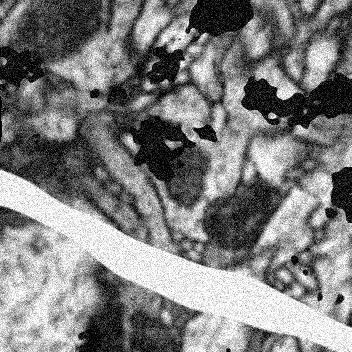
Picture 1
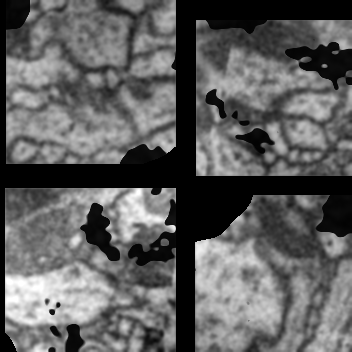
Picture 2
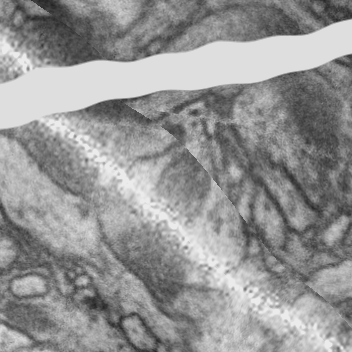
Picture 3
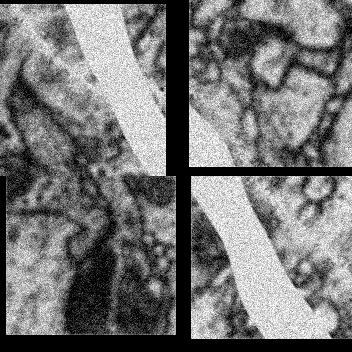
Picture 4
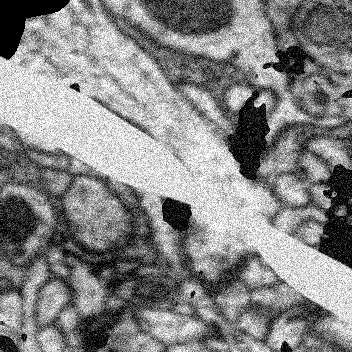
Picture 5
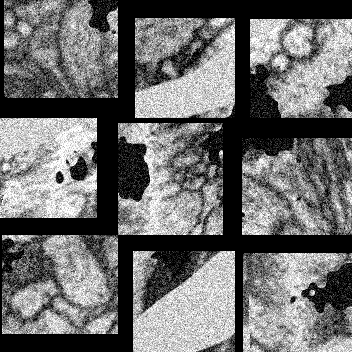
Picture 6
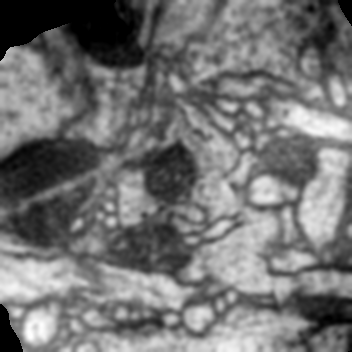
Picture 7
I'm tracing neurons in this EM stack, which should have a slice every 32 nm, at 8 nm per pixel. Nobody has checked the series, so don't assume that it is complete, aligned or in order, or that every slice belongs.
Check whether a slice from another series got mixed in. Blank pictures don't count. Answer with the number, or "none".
5

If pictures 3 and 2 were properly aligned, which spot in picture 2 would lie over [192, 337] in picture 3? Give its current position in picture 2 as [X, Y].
[60, 55]

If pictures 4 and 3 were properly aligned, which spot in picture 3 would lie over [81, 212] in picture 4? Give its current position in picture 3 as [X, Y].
[135, 33]

